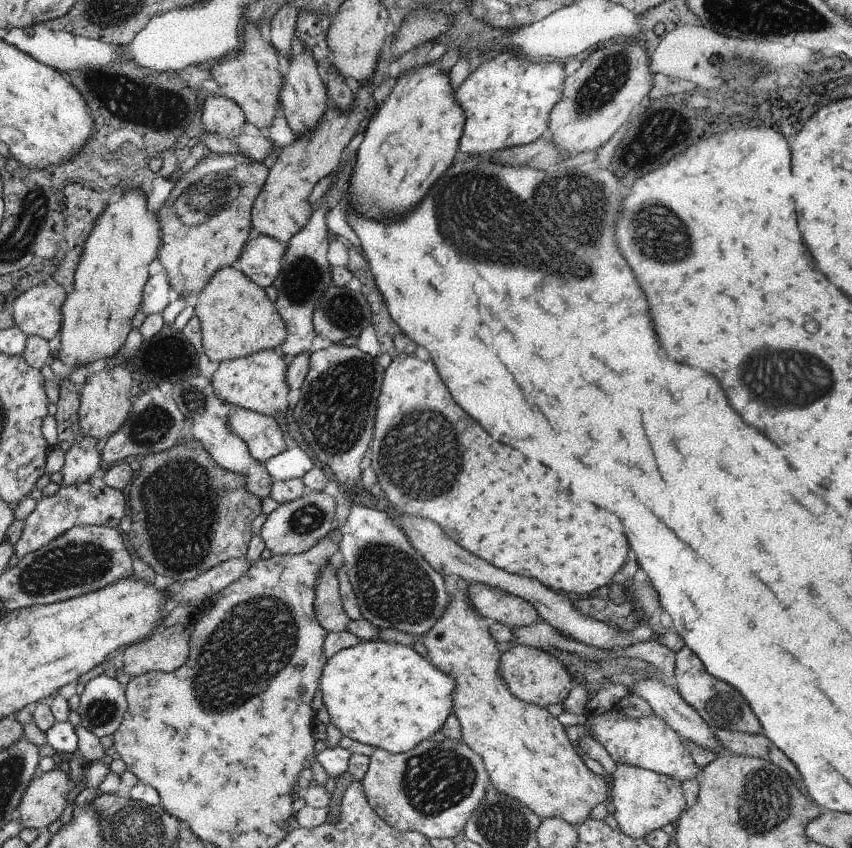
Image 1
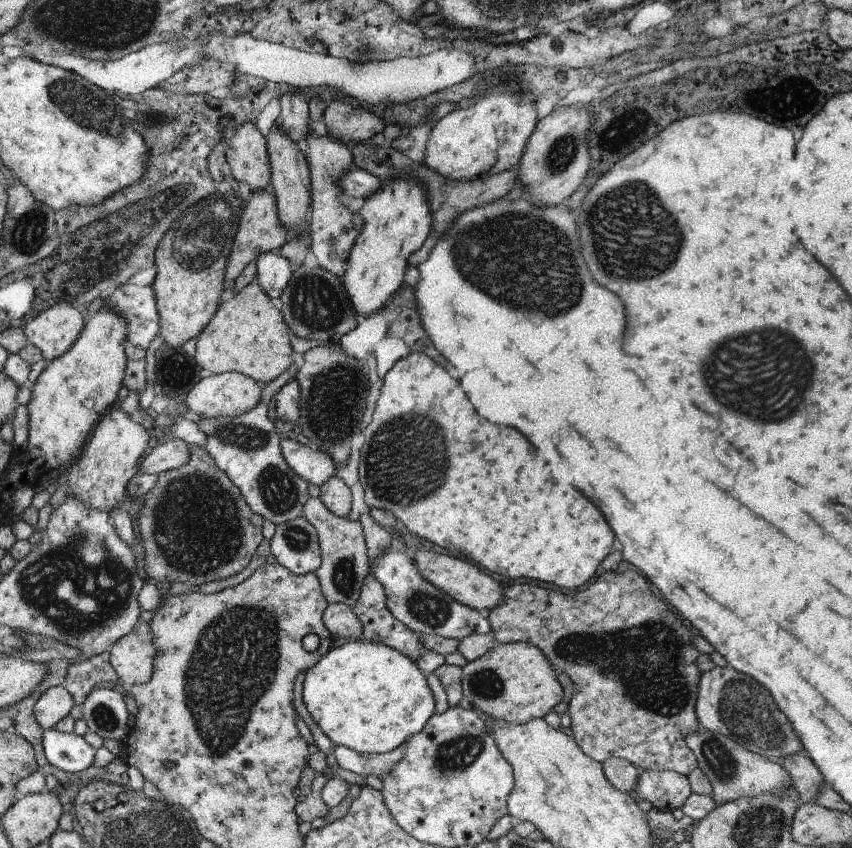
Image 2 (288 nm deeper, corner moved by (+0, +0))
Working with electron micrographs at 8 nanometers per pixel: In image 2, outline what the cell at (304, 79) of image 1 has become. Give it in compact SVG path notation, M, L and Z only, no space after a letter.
M307 128L307 164L309 164L309 174L311 174L311 190L313 190L313 198L311 198L311 208L309 208L309 216L307 216L307 224L309 224L309 236L311 236L311 252L319 264L319 268L331 272L333 276L337 276L339 280L343 278L345 270L347 270L347 260L349 260L349 250L355 244L361 228L353 226L353 214L347 212L347 208L343 206L343 202L339 200L339 188L337 188L337 180L347 172L347 164L353 162L349 150L345 148L345 144L329 134L325 136L315 136L311 128Z

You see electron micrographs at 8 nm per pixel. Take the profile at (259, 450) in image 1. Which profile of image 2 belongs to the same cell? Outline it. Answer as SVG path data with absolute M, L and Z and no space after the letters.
M281 440L279 446L281 446L281 454L287 466L307 484L321 486L337 472L335 462L331 460L331 456L327 456L327 452L301 446L293 440Z

